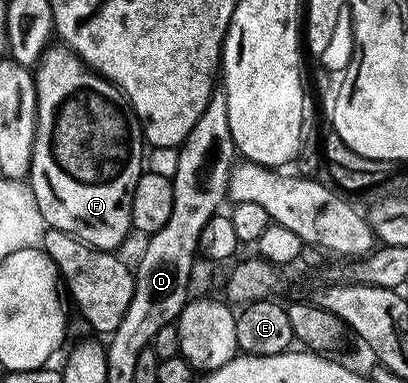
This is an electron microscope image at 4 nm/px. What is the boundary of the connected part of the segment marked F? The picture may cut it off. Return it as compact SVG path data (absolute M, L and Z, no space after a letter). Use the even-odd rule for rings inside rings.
M53 44L42 54L40 62L35 67L35 81L37 83L37 112L43 112L43 126L37 126L35 132L33 159L29 165L27 181L29 187L35 192L35 200L39 200L39 212L43 212L46 227L67 232L97 250L116 251L131 231L133 193L136 190L137 181L143 173L143 158L133 158L121 170L103 170L103 176L101 176L101 168L99 168L99 174L87 172L87 174L81 176L83 180L79 180L79 182L71 180L67 176L61 176L61 170L51 168L51 162L47 166L47 144L45 144L47 140L45 138L47 138L47 128L51 126L51 116L53 116L51 112L53 112L55 104L61 100L61 96L65 96L67 92L71 92L79 86L93 84L93 88L103 88L101 86L101 75L90 70L68 46Z

